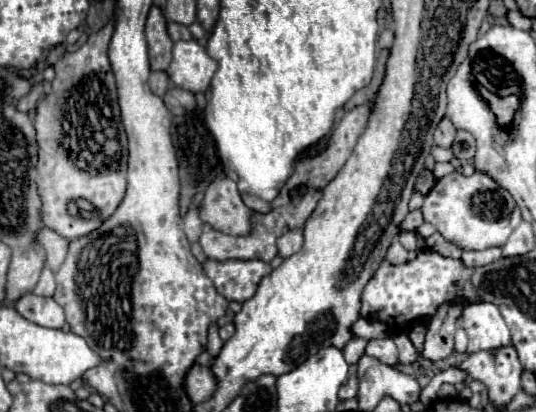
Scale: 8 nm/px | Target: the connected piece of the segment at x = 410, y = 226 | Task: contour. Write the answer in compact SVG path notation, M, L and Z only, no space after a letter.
M415 209L415 211L409 211L409 215L405 217L405 221L403 221L401 229L403 229L403 231L409 231L409 233L413 233L413 229L417 229L417 225L421 225L421 223L423 223L421 209Z

